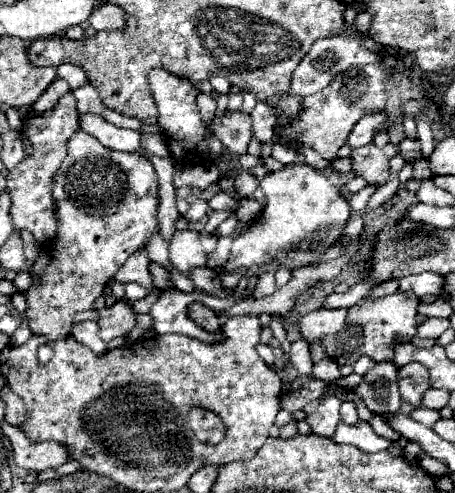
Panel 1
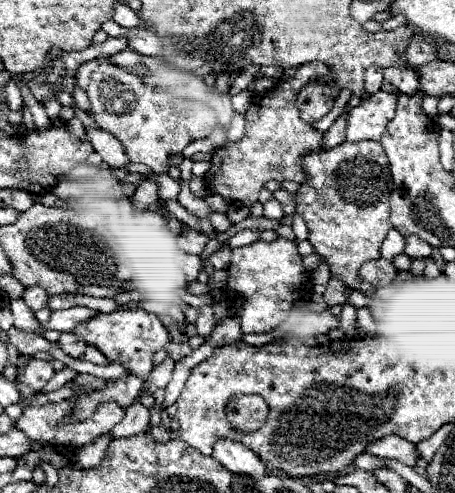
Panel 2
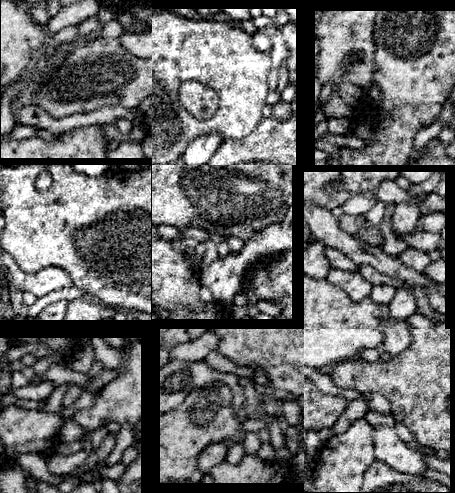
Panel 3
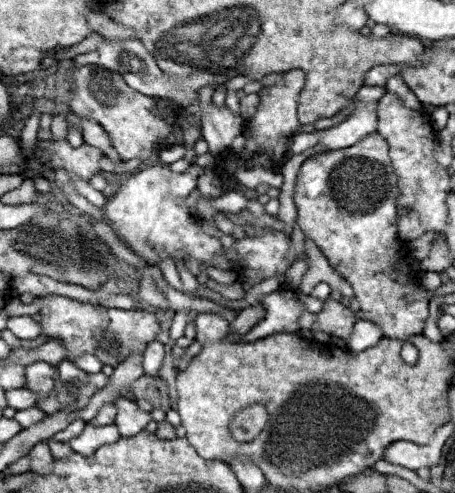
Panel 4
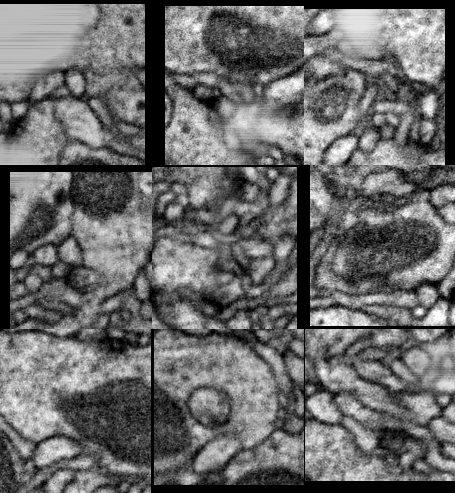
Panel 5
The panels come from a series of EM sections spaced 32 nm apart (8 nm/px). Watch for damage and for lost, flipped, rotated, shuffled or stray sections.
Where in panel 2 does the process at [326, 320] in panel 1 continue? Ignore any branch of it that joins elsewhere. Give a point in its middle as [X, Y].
[128, 337]

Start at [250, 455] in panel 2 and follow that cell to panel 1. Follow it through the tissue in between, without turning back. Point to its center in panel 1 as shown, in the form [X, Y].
[202, 481]

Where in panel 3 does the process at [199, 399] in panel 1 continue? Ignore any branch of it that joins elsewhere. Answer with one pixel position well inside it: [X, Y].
[122, 237]

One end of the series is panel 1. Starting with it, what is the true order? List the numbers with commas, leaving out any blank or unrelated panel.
1, 4, 3, 5, 2

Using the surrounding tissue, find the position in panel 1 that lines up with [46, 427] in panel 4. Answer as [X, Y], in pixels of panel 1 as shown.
[408, 427]

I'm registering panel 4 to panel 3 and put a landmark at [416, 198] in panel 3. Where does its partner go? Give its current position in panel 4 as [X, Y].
[28, 355]

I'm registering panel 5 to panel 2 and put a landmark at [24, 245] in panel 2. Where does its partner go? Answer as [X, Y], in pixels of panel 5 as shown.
[436, 242]

